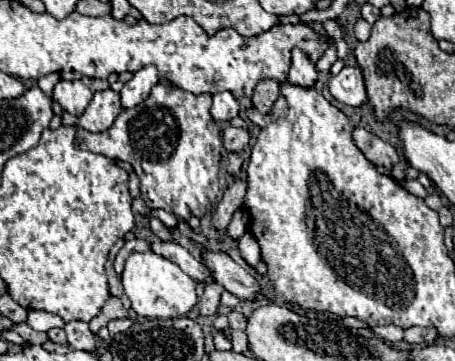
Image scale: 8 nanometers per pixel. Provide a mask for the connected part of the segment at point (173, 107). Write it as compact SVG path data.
M157 83L151 89L147 101L143 101L143 105L123 109L111 129L103 131L103 133L89 133L89 131L77 127L77 131L79 131L77 147L89 149L93 153L101 153L111 159L131 163L141 181L141 197L151 209L165 209L169 213L175 213L181 221L189 221L189 217L193 217L193 215L201 219L205 213L209 213L213 209L213 205L217 201L219 161L221 161L221 149L223 149L219 125L209 115L211 105L212 96L209 93L193 95L175 85Z

